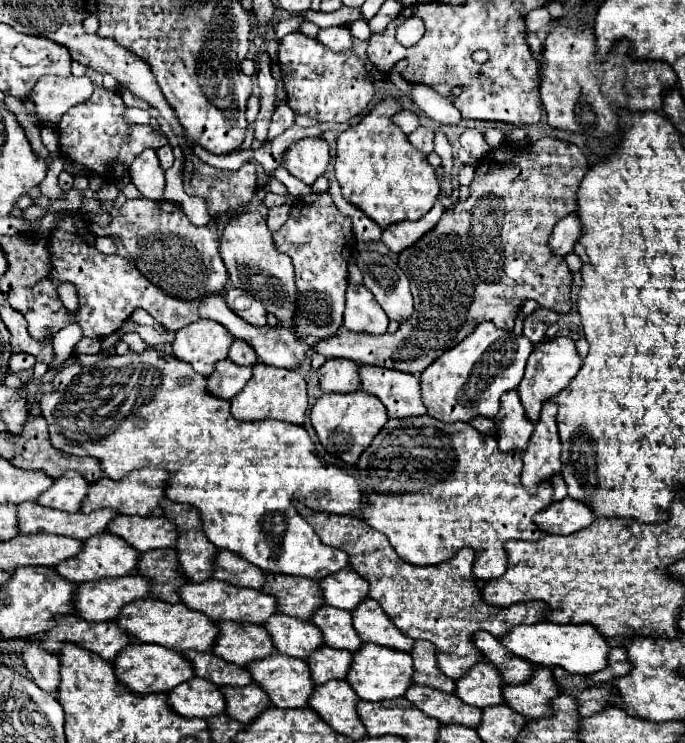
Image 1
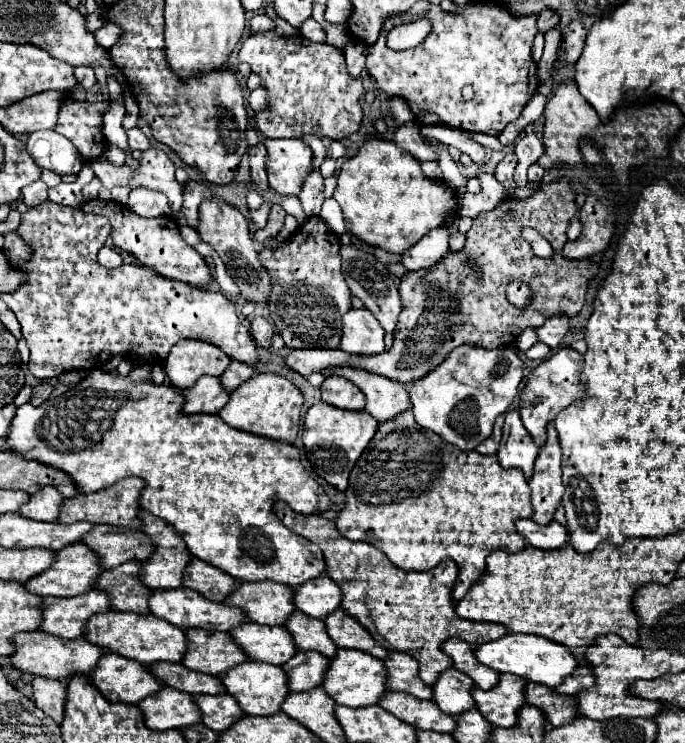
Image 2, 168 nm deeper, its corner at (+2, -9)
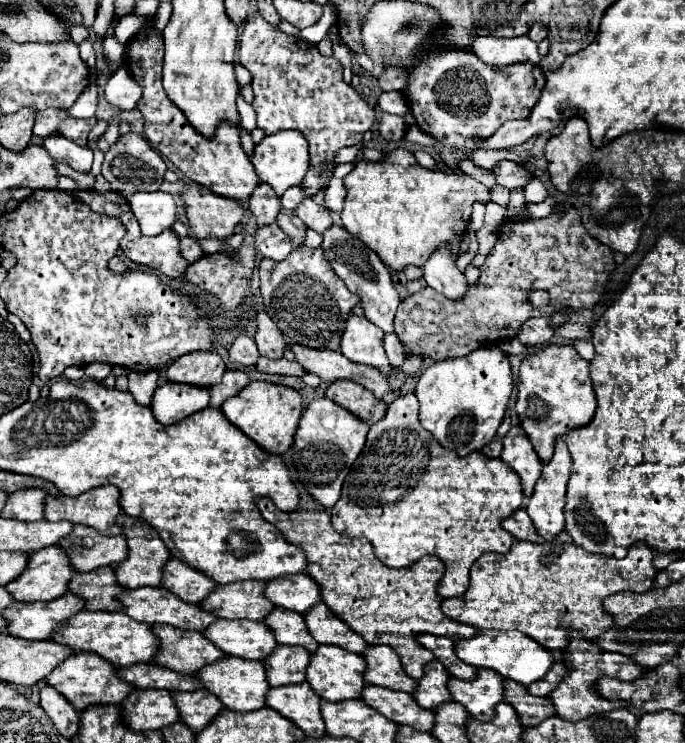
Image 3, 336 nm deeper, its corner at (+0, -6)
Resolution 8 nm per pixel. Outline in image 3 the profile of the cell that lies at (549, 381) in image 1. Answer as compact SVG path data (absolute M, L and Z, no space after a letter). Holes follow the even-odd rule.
M549 344L539 352L525 356L519 368L515 412L543 464L551 460L557 438L587 426L587 422L593 420L595 408L597 400L589 378L589 362L577 354L573 344Z

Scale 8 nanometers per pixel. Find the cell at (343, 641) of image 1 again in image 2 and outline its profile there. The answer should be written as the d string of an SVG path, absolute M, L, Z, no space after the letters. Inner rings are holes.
M295 611L287 619L285 627L293 635L297 647L303 647L303 651L319 651L327 657L333 657L337 653L337 645L333 639L329 639L323 619L313 619L301 611Z

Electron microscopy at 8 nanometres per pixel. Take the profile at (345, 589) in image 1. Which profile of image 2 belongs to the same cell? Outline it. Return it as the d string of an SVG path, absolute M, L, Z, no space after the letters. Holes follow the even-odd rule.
M321 575L295 589L295 607L305 615L325 619L325 615L341 607L341 587L327 575Z

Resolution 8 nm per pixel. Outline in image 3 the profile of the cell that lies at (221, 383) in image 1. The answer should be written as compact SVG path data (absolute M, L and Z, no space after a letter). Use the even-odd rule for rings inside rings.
M167 382L155 390L149 406L155 420L169 426L191 416L193 412L207 408L207 404L209 404L207 388L193 388L189 384Z

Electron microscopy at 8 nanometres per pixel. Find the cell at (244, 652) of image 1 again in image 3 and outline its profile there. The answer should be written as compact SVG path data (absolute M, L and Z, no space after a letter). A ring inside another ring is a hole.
M155 624L151 630L159 638L159 650L153 662L163 668L171 668L181 674L195 674L205 664L223 658L223 652L201 632L179 630L167 624Z

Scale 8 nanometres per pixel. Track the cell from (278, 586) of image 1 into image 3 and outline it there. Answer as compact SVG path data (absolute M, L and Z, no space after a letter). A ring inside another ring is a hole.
M247 580L235 584L215 586L209 596L199 602L199 608L211 612L219 618L247 618L247 620L263 620L275 608L265 596L263 588L267 582L263 580Z

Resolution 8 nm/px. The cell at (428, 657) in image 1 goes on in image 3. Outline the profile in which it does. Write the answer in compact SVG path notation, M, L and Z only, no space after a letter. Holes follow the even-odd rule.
M369 646L363 652L367 672L365 680L367 684L375 686L385 686L391 690L401 690L401 692L415 692L415 680L409 678L399 662L399 656L391 652L387 646Z

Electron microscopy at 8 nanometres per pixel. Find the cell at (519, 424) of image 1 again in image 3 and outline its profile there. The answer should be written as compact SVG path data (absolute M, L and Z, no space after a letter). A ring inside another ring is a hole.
M513 426L509 430L509 434L503 440L503 454L501 460L505 464L509 464L509 468L513 472L517 472L517 476L521 478L521 486L523 486L523 494L529 498L535 482L541 476L541 468L543 462L539 462L539 458L535 456L535 450L529 442L527 436L523 436L519 426Z

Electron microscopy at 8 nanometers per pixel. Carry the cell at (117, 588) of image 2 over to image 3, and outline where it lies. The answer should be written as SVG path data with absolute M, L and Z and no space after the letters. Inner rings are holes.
M111 566L87 574L75 574L69 582L71 594L85 600L87 610L121 610L117 596L125 590L117 584Z

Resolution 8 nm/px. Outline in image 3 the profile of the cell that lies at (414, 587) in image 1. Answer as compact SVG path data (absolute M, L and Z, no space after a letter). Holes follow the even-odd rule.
M257 498L261 516L275 524L283 538L301 548L307 556L305 572L319 582L321 600L327 608L343 620L355 634L359 634L367 644L391 646L407 676L419 680L423 676L423 666L435 660L433 652L423 648L415 636L421 632L447 634L453 640L469 638L477 634L477 628L467 624L457 624L441 612L441 598L437 596L437 584L445 574L445 564L437 556L423 556L415 564L393 570L379 562L373 546L365 538L345 538L333 530L329 514L325 510L279 510L269 498Z

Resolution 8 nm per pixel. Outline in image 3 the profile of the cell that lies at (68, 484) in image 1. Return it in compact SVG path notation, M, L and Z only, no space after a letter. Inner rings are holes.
M39 488L13 492L13 494L9 494L1 516L13 518L13 520L23 520L23 522L43 520L43 500L45 500L45 492Z

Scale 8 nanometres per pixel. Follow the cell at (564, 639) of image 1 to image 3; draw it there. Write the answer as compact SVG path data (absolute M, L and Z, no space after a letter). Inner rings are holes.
M479 630L473 638L457 640L455 642L455 654L465 664L471 664L475 668L495 670L503 678L515 680L523 686L529 686L531 682L541 680L553 664L553 654L547 652L545 648L541 648L529 636L523 636L523 632L483 632L483 630Z

